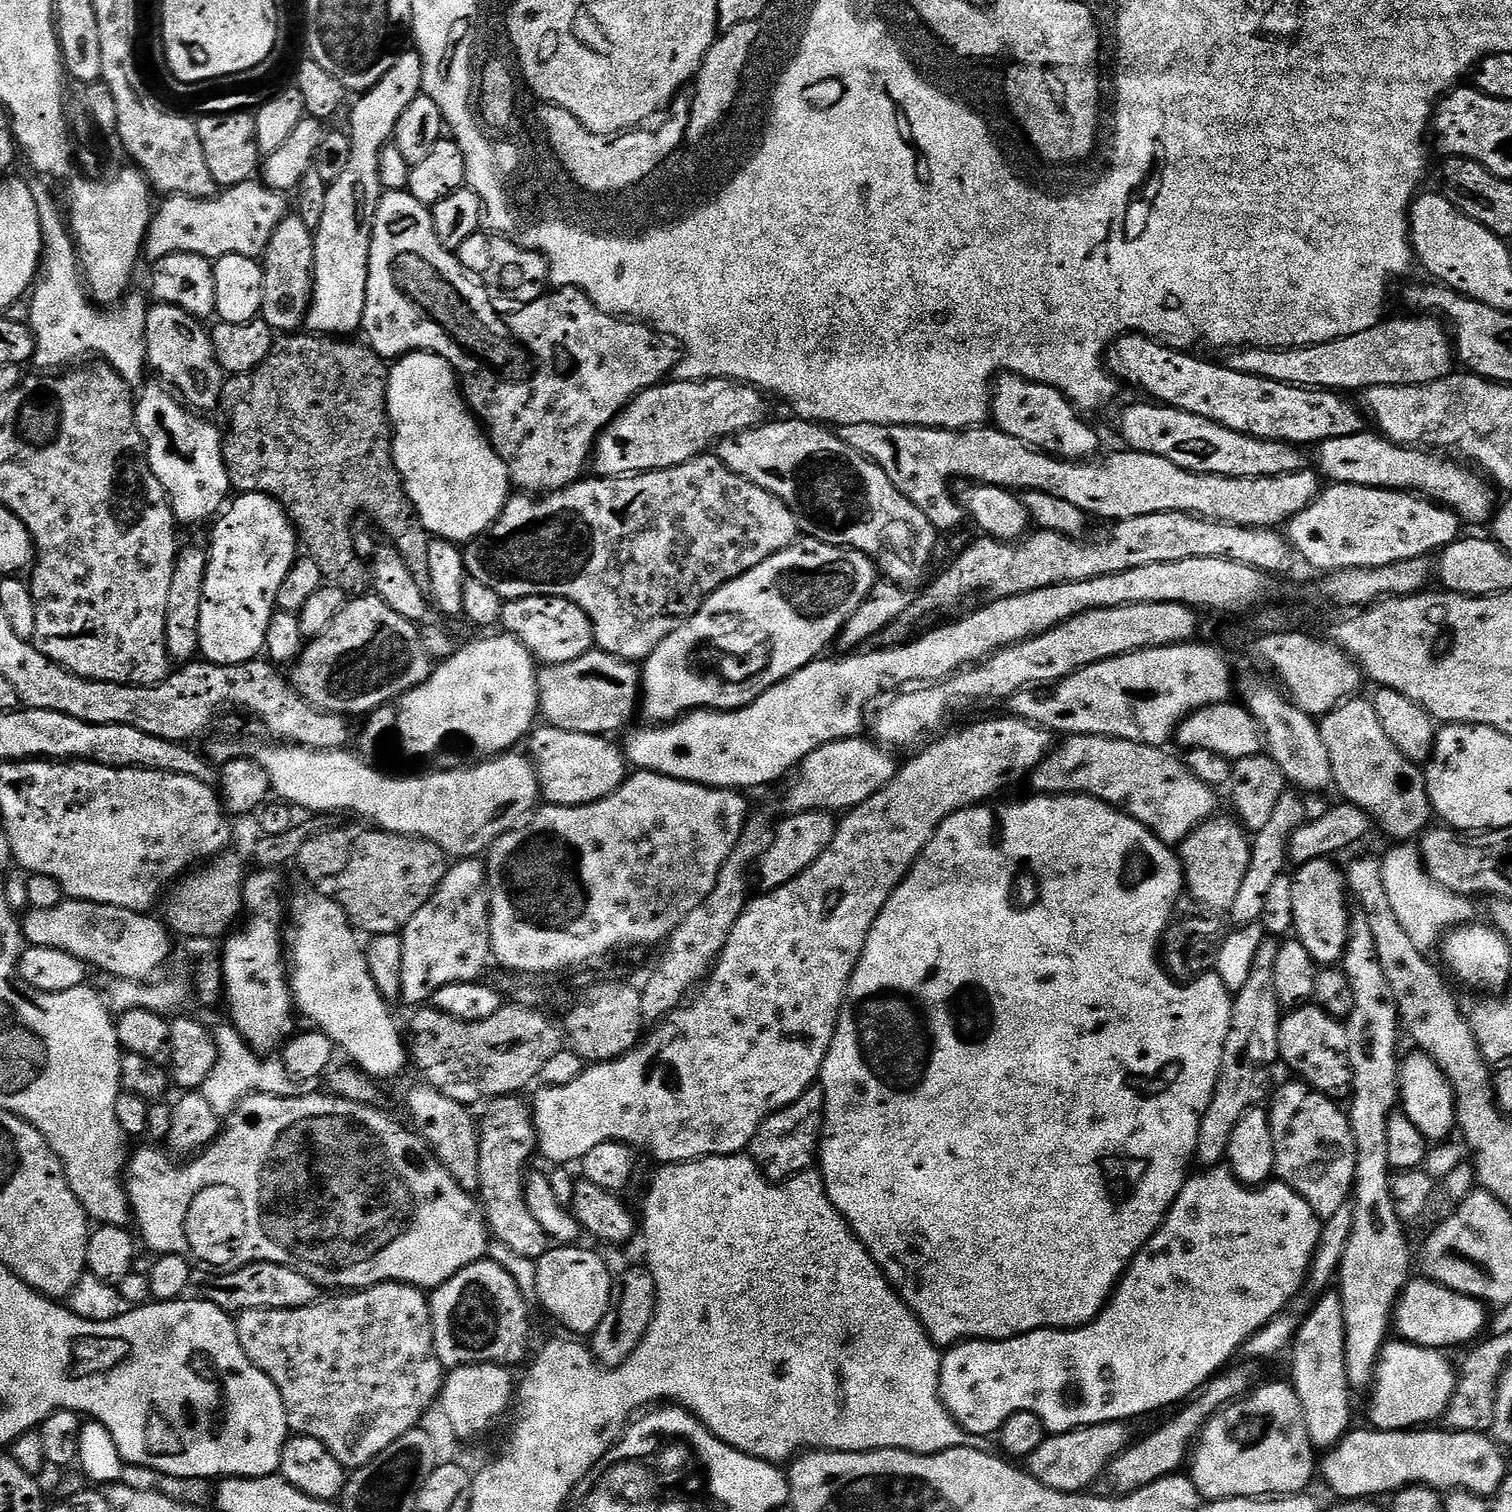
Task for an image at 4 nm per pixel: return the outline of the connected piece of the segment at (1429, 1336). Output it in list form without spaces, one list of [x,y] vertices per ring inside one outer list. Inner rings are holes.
[[[1409,1279],[1396,1302],[1394,1332],[1399,1339],[1423,1348],[1449,1350],[1459,1344],[1471,1345],[1485,1335],[1489,1309],[1484,1301],[1458,1294],[1446,1286],[1435,1284],[1433,1280],[1419,1279]]]

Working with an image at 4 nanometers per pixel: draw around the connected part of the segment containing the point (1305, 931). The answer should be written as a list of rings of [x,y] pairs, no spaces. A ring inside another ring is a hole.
[[[1331,859],[1311,860],[1299,865],[1292,876],[1294,886],[1294,936],[1306,946],[1317,965],[1336,966],[1344,959],[1353,917],[1348,916],[1350,896],[1342,868]]]

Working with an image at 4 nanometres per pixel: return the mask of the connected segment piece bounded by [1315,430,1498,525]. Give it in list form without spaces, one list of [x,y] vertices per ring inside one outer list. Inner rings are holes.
[[[1365,430],[1356,432],[1353,436],[1321,440],[1315,449],[1315,467],[1319,475],[1333,484],[1399,488],[1423,494],[1452,509],[1465,525],[1487,525],[1491,521],[1498,507],[1498,499],[1496,500],[1495,496],[1497,493],[1479,471],[1463,463],[1460,465],[1452,460],[1443,460],[1440,454],[1433,454],[1416,446],[1395,444],[1392,440],[1386,440],[1375,431],[1371,431]]]

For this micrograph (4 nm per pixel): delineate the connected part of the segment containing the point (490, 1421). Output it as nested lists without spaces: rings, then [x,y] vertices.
[[[471,1364],[453,1368],[444,1377],[444,1386],[440,1389],[439,1407],[444,1407],[444,1416],[452,1427],[452,1432],[460,1440],[476,1440],[484,1436],[496,1424],[496,1419],[514,1404],[514,1384],[507,1367],[502,1364]]]

